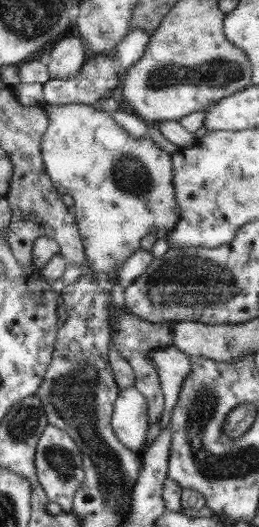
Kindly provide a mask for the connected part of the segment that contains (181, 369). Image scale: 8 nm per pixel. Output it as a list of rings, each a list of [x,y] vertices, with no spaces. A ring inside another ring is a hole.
[[[171,346],[156,348],[151,354],[150,359],[156,366],[159,375],[160,387],[163,395],[163,412],[161,413],[161,431],[168,427],[173,414],[173,409],[177,405],[181,385],[192,366],[188,355]]]

